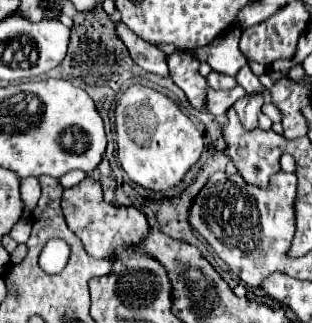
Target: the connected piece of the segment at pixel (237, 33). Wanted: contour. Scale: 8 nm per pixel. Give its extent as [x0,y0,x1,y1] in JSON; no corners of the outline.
[159,29,245,77]

